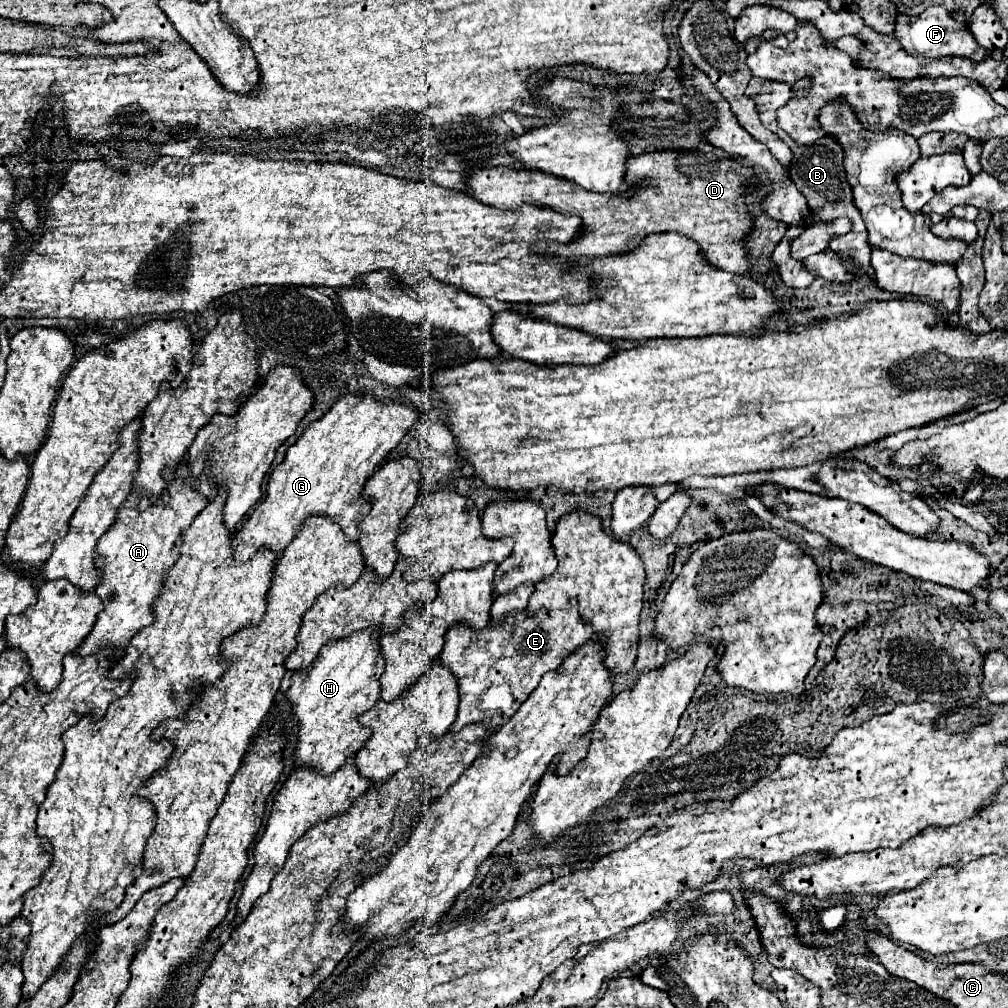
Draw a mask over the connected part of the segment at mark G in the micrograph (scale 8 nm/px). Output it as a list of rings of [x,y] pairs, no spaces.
[[[370,393],[342,395],[324,417],[306,427],[302,437],[288,449],[286,459],[274,467],[266,499],[232,539],[236,561],[248,561],[262,545],[282,555],[304,519],[314,513],[338,521],[346,537],[358,541],[358,523],[372,508],[372,503],[362,497],[364,483],[420,417],[420,409],[400,401],[376,401]]]

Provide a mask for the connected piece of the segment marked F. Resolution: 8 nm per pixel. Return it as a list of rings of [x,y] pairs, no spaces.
[[[930,7],[924,13],[910,17],[910,15],[898,15],[896,17],[896,29],[894,37],[900,41],[900,45],[910,55],[924,55],[924,57],[942,57],[942,55],[960,55],[974,61],[982,61],[988,53],[984,47],[980,47],[970,33],[966,23],[954,21],[944,7]]]

